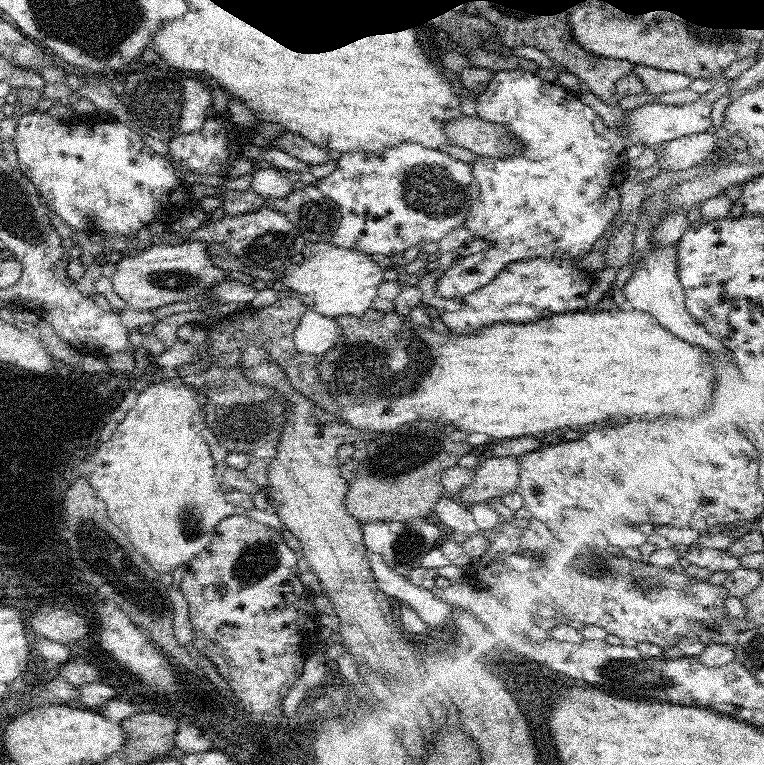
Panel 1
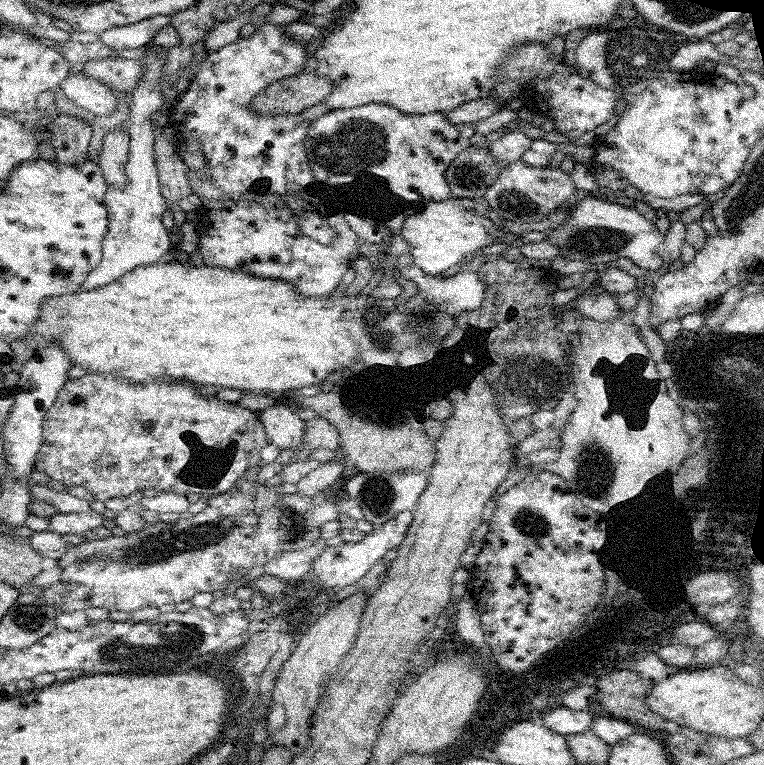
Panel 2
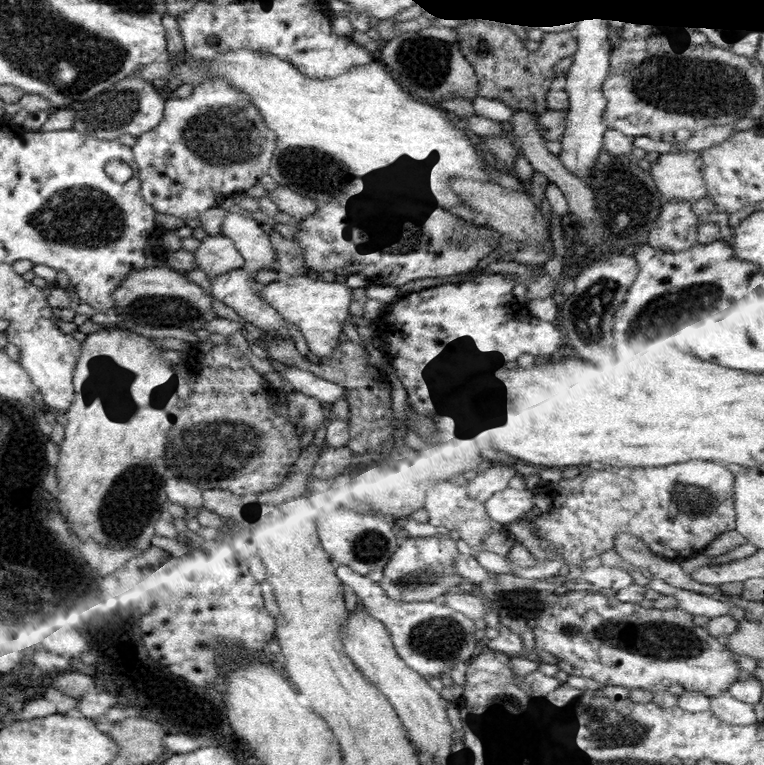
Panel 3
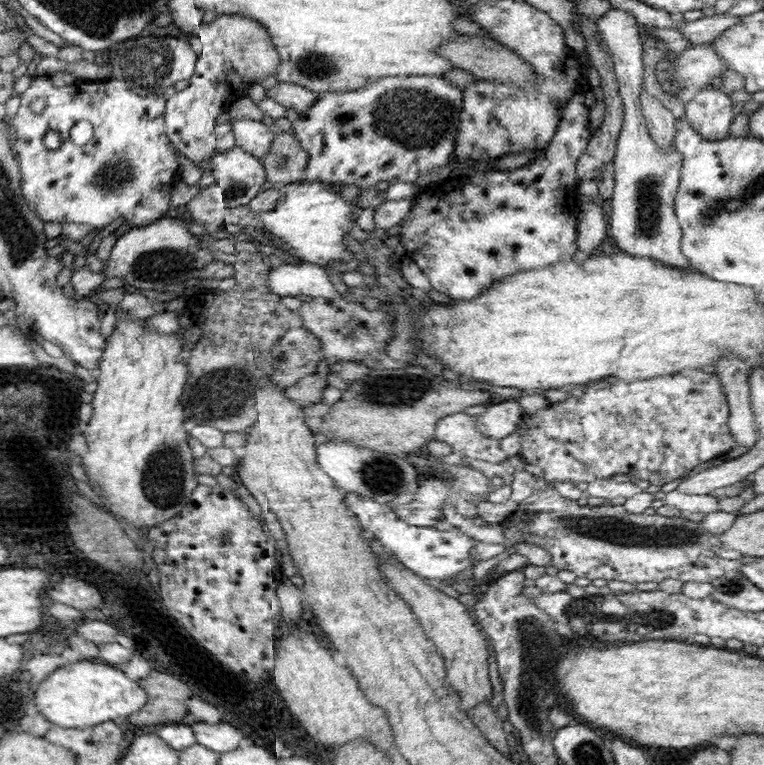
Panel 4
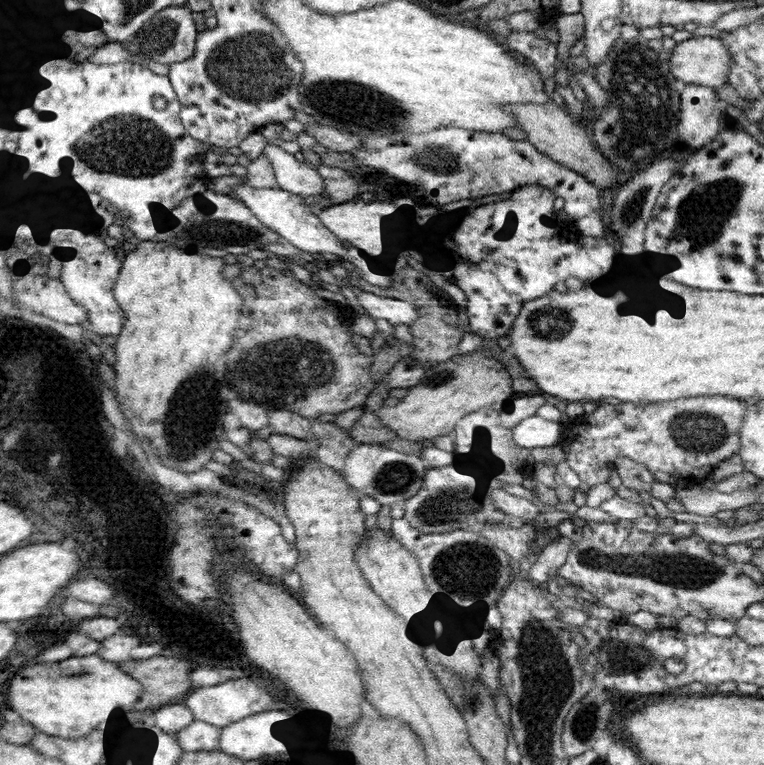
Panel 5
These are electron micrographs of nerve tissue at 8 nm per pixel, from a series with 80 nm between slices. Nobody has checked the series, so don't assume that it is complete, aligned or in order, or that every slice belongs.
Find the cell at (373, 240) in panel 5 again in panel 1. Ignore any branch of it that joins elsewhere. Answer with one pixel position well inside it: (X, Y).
(342, 282)

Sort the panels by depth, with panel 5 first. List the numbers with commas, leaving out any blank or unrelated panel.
5, 3, 4, 2, 1

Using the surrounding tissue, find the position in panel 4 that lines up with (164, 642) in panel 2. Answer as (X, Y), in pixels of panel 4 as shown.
(599, 612)

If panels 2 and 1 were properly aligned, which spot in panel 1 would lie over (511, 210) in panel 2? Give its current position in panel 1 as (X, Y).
(278, 252)

